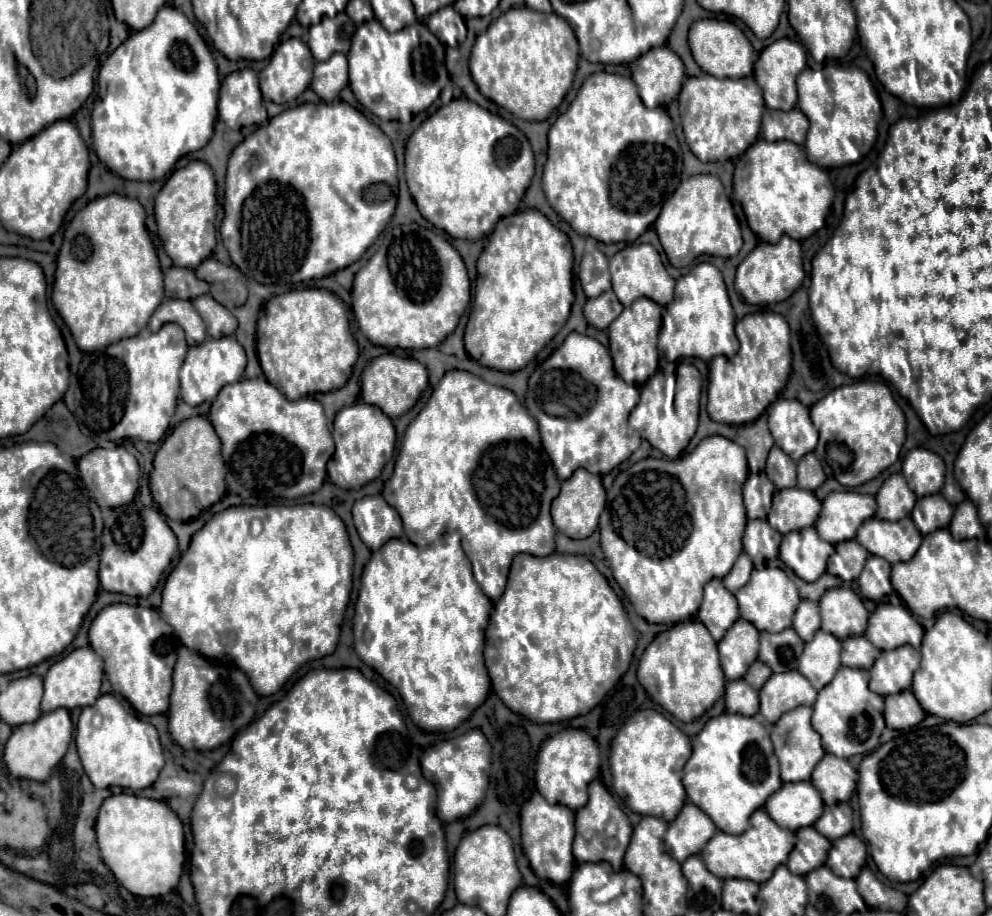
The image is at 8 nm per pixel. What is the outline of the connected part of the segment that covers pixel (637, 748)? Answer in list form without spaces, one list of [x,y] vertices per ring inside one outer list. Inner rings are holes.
[[[639,710],[629,718],[611,742],[611,774],[613,790],[629,810],[643,816],[657,816],[671,822],[685,804],[685,788],[681,784],[683,766],[691,756],[691,740],[671,720],[657,710]]]

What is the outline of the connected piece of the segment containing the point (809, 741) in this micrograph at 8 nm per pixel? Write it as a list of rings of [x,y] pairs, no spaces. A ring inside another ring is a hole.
[[[811,706],[795,708],[793,712],[785,712],[785,716],[781,716],[781,720],[777,720],[777,724],[771,724],[771,728],[769,728],[773,748],[777,752],[777,760],[781,766],[783,782],[809,780],[815,764],[821,760],[821,756],[825,756],[825,750],[821,746],[821,736],[817,736],[817,732],[811,726],[811,714],[813,714]]]

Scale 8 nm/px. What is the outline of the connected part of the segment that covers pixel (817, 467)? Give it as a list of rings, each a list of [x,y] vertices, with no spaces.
[[[813,452],[805,454],[797,462],[797,488],[817,490],[823,482],[825,482],[825,472],[821,468],[821,462]]]

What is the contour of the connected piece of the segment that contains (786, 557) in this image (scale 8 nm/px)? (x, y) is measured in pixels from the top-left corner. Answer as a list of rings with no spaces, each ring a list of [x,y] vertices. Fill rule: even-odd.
[[[813,526],[801,532],[789,532],[779,546],[779,558],[805,582],[815,582],[823,572],[827,558],[833,554],[833,544],[821,540]]]

